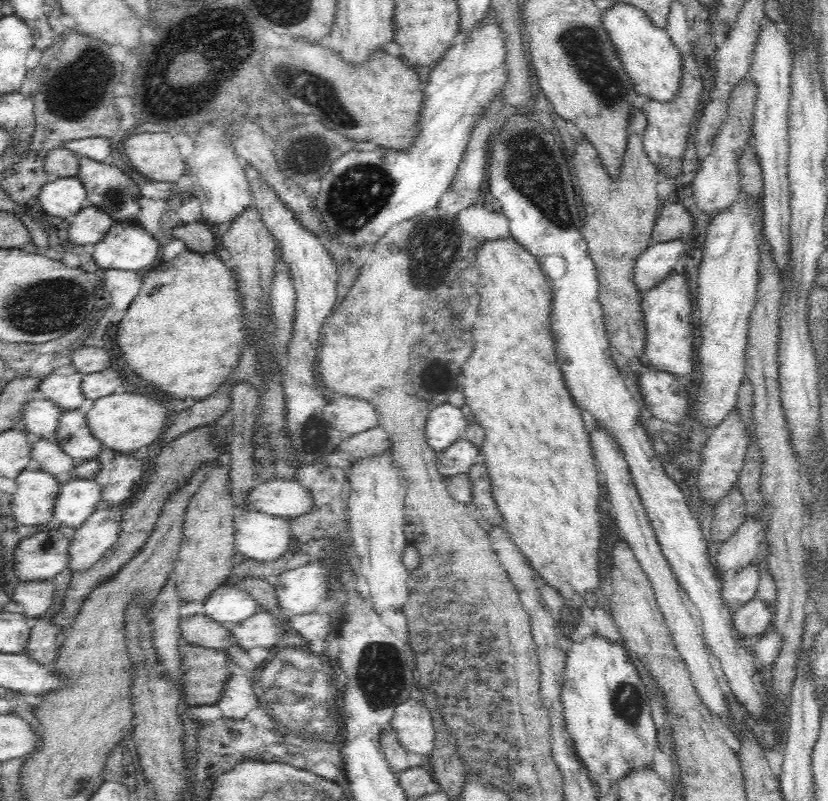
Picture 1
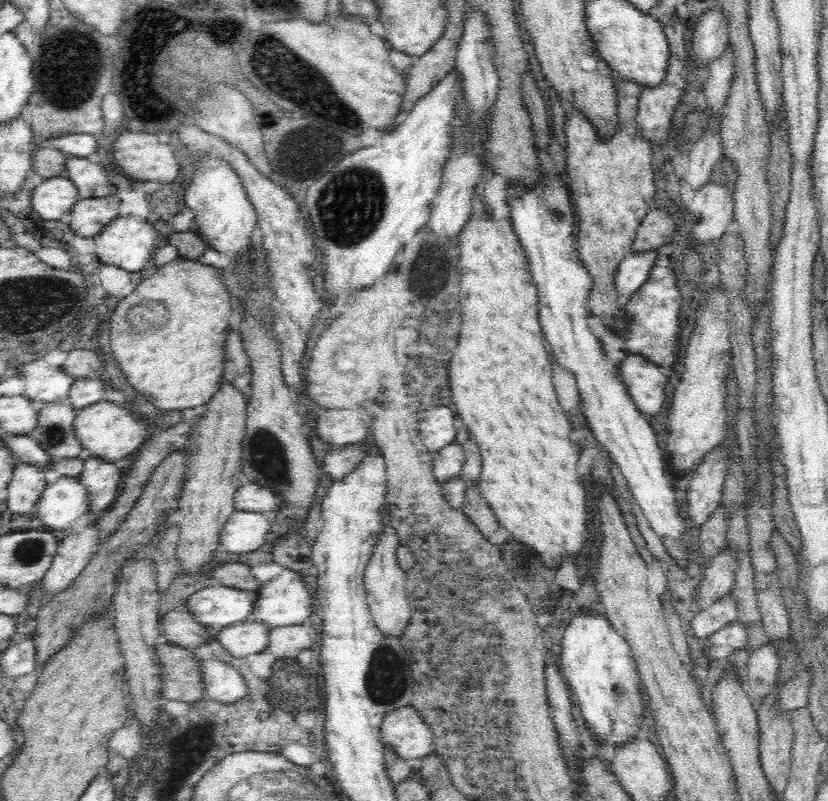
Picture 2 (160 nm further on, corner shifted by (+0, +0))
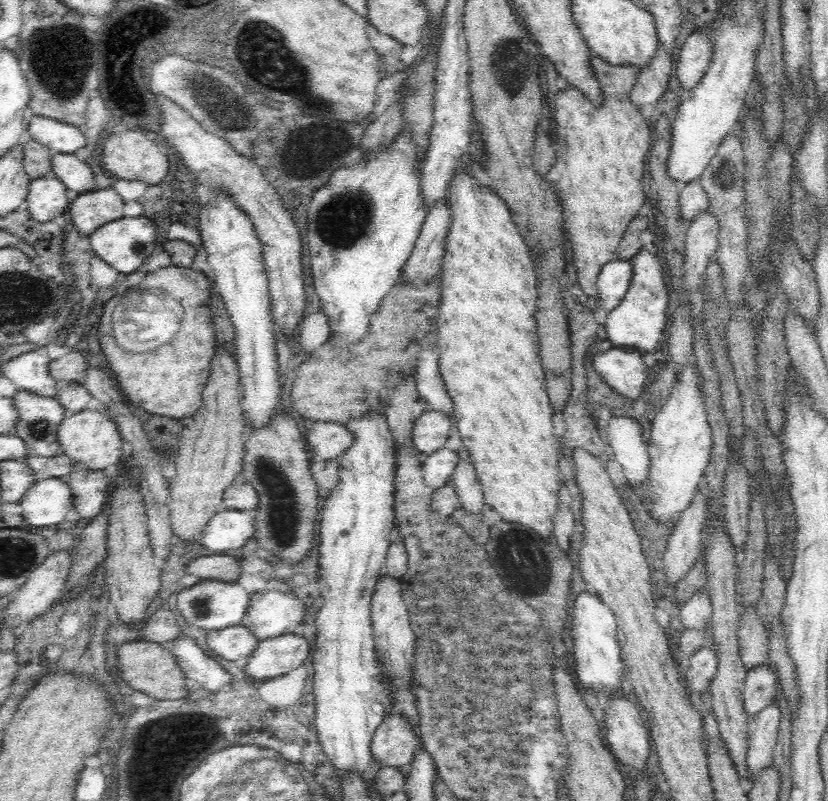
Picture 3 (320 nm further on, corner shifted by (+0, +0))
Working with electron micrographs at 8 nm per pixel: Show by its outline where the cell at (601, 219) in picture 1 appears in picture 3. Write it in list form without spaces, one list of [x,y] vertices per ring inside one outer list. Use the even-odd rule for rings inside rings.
[[[590,56],[595,78],[602,89],[602,100],[592,104],[572,84],[556,92],[552,105],[554,130],[558,133],[554,145],[554,166],[548,171],[545,179],[554,189],[563,210],[563,226],[571,243],[572,261],[576,268],[577,280],[586,296],[596,296],[596,278],[604,264],[616,261],[616,248],[626,230],[626,226],[636,218],[638,210],[643,208],[644,191],[642,191],[642,174],[644,174],[644,158],[650,150],[651,129],[644,120],[642,111],[629,97],[632,86],[636,83],[641,68],[633,64],[610,64],[599,56]]]

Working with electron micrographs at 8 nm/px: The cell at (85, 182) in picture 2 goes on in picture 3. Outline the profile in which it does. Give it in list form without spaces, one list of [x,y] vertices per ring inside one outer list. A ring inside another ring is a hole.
[[[53,154],[50,158],[50,168],[66,187],[68,198],[74,198],[80,192],[87,193],[94,186],[90,166],[74,154]]]

